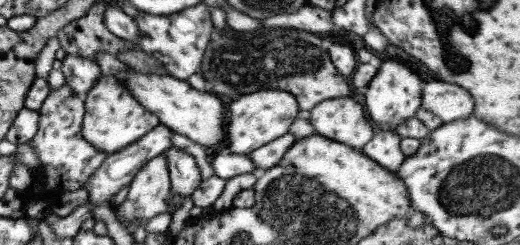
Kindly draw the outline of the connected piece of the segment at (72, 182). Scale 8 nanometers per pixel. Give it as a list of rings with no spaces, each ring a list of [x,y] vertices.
[[[62,84],[59,88],[49,90],[42,105],[37,109],[39,120],[36,133],[30,140],[30,146],[40,165],[29,169],[32,183],[28,189],[20,193],[25,198],[26,204],[43,201],[52,206],[56,197],[80,190],[86,184],[86,180],[100,167],[101,161],[104,161],[106,157],[104,153],[88,145],[88,141],[82,138],[80,120],[84,113],[84,98],[84,95],[74,93],[68,84]]]

